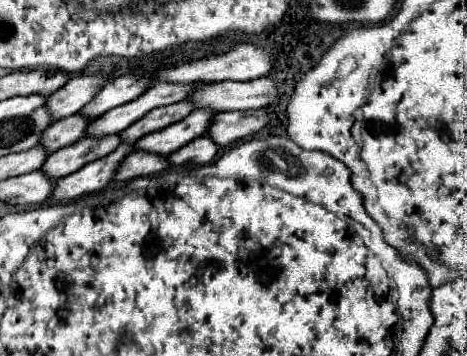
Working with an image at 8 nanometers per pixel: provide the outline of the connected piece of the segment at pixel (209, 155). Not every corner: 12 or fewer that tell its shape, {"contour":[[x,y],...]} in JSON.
{"contour":[[202,135],[166,155],[174,167],[206,165],[218,145]]}

